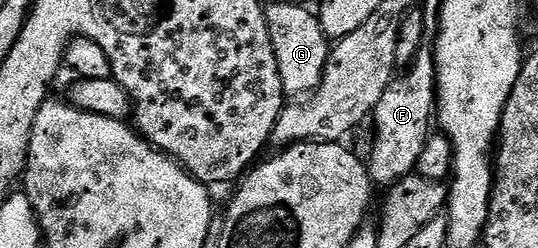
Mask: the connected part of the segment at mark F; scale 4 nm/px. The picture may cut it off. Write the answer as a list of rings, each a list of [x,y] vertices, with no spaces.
[[[425,42],[412,63],[401,72],[386,86],[374,111],[376,137],[372,140],[372,153],[366,156],[366,163],[376,186],[398,184],[401,178],[416,172],[416,163],[430,135],[428,127],[432,124],[432,107],[438,104],[436,50],[431,43]]]

